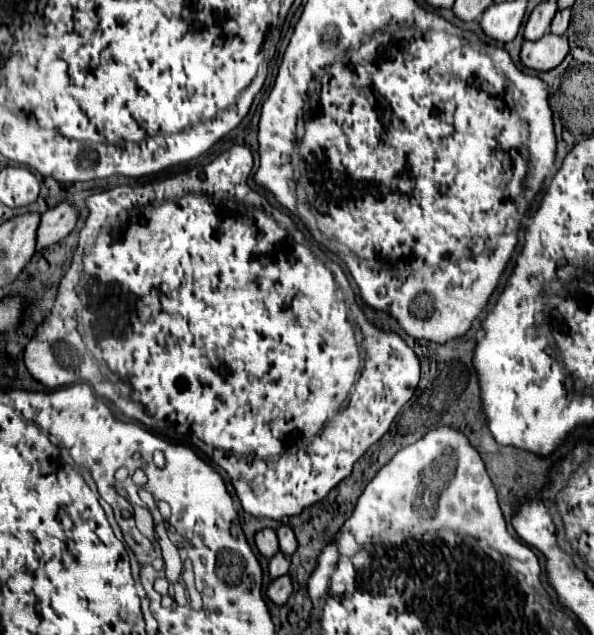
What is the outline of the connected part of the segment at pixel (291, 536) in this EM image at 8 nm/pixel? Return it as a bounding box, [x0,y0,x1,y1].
[277,524,299,554]

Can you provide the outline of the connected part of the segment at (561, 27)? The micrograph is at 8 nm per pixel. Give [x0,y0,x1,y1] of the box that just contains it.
[551,8,571,34]

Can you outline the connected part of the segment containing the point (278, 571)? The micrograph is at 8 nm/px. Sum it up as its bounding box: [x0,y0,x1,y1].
[269,552,291,578]

